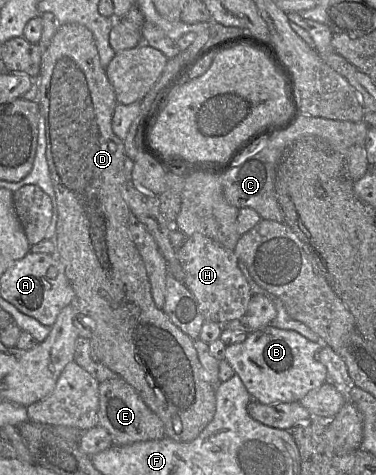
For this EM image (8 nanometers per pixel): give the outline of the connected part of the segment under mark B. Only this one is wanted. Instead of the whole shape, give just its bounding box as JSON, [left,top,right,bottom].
[224,325,327,404]

